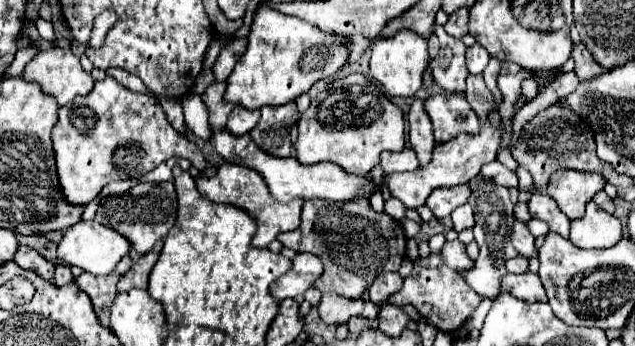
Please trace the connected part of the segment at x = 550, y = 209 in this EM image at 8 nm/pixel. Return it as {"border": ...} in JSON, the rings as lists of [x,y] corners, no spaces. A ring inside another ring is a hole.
{"border":[[[535,193],[529,201],[529,211],[533,219],[541,219],[549,225],[551,231],[569,237],[569,217],[563,215],[563,211],[557,207],[557,203],[553,203],[553,199],[549,199],[549,195],[543,193]]]}

